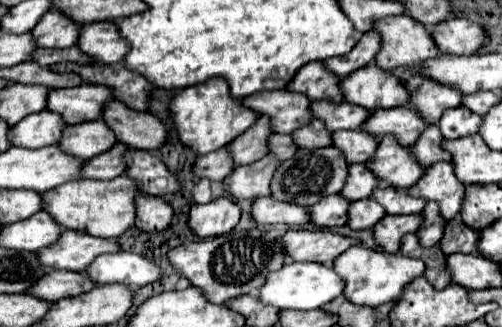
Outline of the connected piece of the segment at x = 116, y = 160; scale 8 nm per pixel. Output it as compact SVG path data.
M112 147L110 151L104 151L102 155L96 155L94 159L86 161L86 171L82 173L82 179L114 179L124 173L124 153L128 147Z

